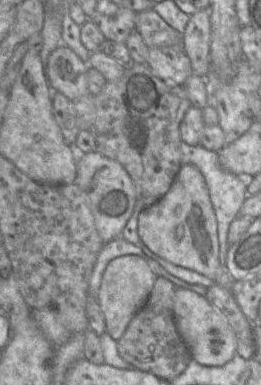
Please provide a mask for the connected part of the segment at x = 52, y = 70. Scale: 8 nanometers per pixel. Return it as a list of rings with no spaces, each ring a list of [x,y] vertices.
[[[65,45],[51,52],[45,73],[52,90],[64,94],[70,100],[79,99],[90,93],[87,72],[90,67]]]

